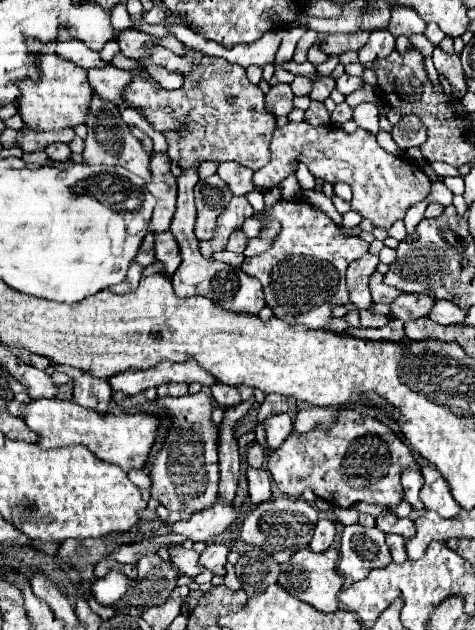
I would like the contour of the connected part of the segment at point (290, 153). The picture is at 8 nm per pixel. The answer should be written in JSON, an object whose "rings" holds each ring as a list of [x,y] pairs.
{"rings":[[[289,122],[283,128],[275,128],[271,140],[271,160],[253,174],[253,184],[261,192],[279,186],[291,172],[291,162],[301,160],[307,164],[315,178],[337,184],[347,182],[353,190],[351,210],[371,220],[375,228],[389,230],[395,220],[405,216],[405,210],[427,198],[431,192],[431,180],[416,164],[383,150],[375,136],[357,128],[353,134],[343,132],[339,126],[311,126],[309,122]]]}

